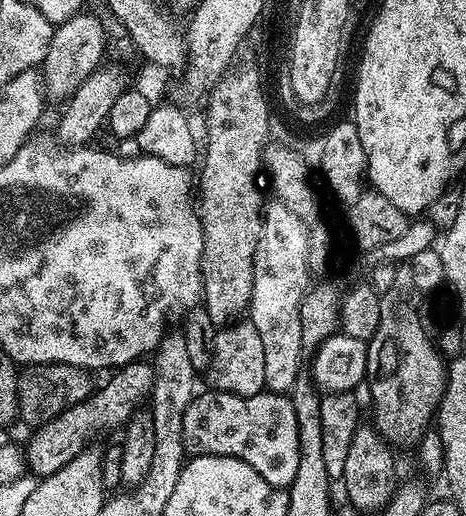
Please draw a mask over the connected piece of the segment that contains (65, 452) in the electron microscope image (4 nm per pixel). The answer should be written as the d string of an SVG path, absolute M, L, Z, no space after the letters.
M132 362L123 365L114 373L115 376L103 389L99 388L92 392L87 400L61 413L55 420L49 421L46 430L40 431L39 437L35 440L35 445L31 448L31 456L35 459L35 468L39 471L40 477L49 476L52 472L58 470L62 464L68 462L81 451L88 447L87 439L90 438L91 432L99 428L122 429L127 421L140 411L139 404L148 399L151 394L151 388L155 385L155 370L150 363Z

